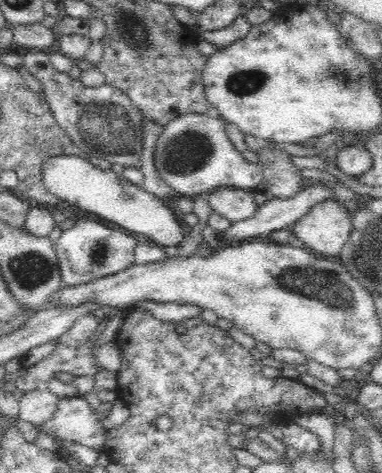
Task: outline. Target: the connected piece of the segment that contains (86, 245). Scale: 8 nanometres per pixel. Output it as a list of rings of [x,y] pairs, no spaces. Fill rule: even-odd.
[[[72,215],[74,225],[62,231],[55,241],[56,256],[63,286],[78,286],[87,282],[119,273],[134,263],[133,251],[137,241],[133,236],[110,229],[101,224],[98,219],[89,220]]]

